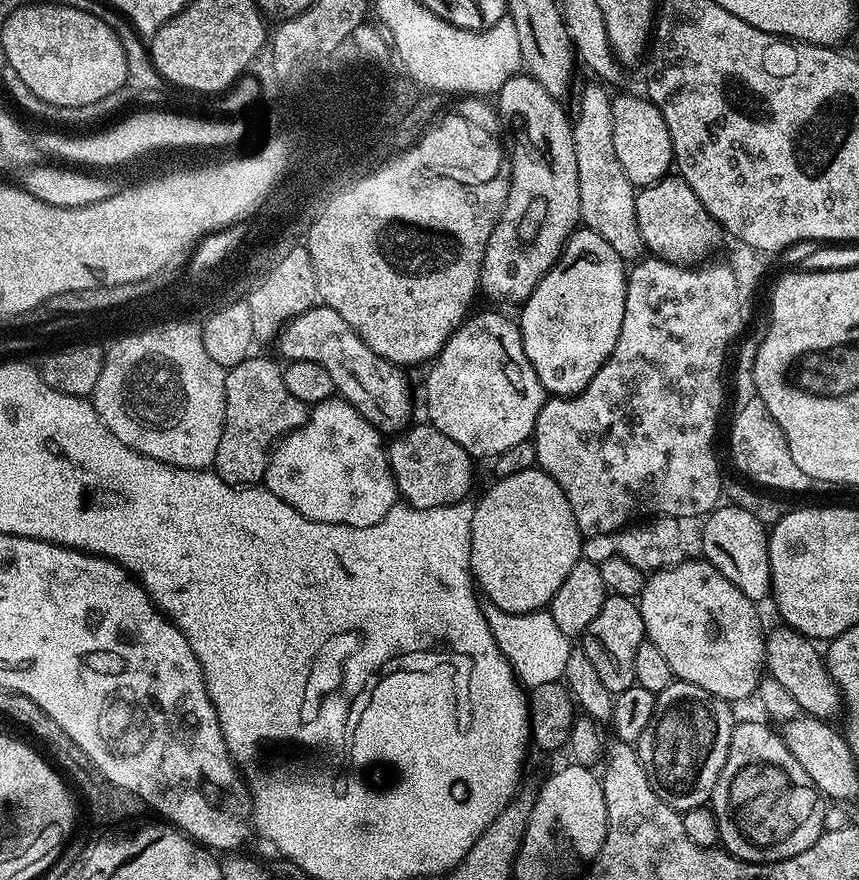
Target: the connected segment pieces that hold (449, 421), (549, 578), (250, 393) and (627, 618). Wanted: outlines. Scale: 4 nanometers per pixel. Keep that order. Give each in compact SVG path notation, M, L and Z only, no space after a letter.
M480 312L477 316L471 315L465 319L464 323L452 333L452 337L444 343L444 348L436 359L431 361L428 372L428 381L424 384L424 400L428 403L428 416L432 427L442 430L442 434L446 434L446 438L451 438L453 442L458 442L458 446L462 446L462 450L466 450L468 455L473 458L479 456L488 456L487 458L495 458L498 454L502 454L502 450L510 450L510 446L514 446L517 442L529 439L536 431L536 419L542 410L546 393L542 382L538 378L538 374L534 374L534 366L530 366L530 362L526 358L526 350L522 346L522 338L520 337L520 326L515 319L507 320L500 312Z
M538 466L531 468L530 470L522 470L522 474L510 474L509 476L499 477L495 481L497 484L492 484L488 488L488 493L481 498L480 501L475 501L474 507L472 509L472 533L470 534L470 571L472 573L473 581L478 585L479 591L485 592L488 595L487 603L494 607L500 607L504 611L508 611L510 614L526 614L527 612L535 612L537 610L544 610L549 607L554 598L554 594L558 594L558 586L562 586L562 582L566 579L566 574L570 574L570 570L574 570L574 566L582 559L581 557L581 543L582 543L582 533L578 530L578 526L574 522L574 510L570 510L570 502L566 502L566 494L562 490L562 486L558 486L558 482L554 482L554 478L550 478L550 474L546 474Z
M249 355L248 359L238 362L238 366L226 372L226 414L222 426L222 442L218 442L218 454L214 471L228 484L237 486L256 486L266 474L268 458L272 455L278 441L308 421L309 405L298 402L290 390L286 390L284 369L278 363L264 356Z
M609 594L602 602L602 610L594 617L594 622L586 626L582 637L582 651L594 665L594 671L602 678L606 690L618 693L631 688L634 678L634 657L638 646L646 639L644 623L639 603L631 596L613 596Z

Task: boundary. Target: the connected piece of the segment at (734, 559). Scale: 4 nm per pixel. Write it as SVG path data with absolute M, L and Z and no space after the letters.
M718 506L703 517L704 529L700 532L703 559L723 574L746 598L754 602L768 600L772 591L770 558L768 557L769 529L749 511L733 506Z

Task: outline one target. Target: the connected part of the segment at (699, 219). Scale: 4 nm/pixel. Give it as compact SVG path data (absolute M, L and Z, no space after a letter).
M669 174L657 184L641 187L636 193L636 217L638 218L638 230L642 234L642 242L645 249L653 257L669 260L671 264L691 265L699 261L707 248L716 248L720 244L722 229L714 217L702 206L698 194L690 190L690 186L678 174Z

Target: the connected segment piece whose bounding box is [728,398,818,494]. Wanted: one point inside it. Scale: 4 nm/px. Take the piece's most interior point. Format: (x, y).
(759, 448)

